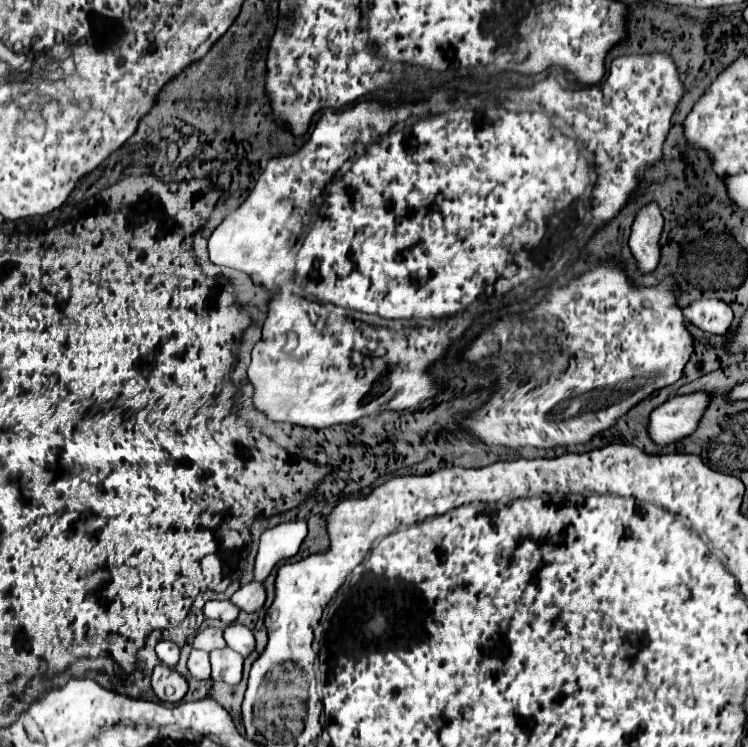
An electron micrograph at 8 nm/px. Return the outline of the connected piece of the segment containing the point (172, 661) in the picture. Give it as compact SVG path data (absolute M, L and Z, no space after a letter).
M160 641L156 645L156 655L158 655L158 661L160 665L164 667L174 667L180 659L180 649L176 643L170 643L170 641Z

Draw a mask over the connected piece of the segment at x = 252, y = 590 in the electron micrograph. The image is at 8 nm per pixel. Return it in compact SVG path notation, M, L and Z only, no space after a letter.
M252 581L252 583L240 587L240 589L230 597L230 601L232 601L234 605L238 605L238 609L244 611L244 613L256 613L256 611L264 605L264 601L266 601L266 591L264 591L262 583Z

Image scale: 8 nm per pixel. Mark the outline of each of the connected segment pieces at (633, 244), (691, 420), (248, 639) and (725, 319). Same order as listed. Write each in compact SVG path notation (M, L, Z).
M650 203L644 207L632 225L632 235L630 235L630 249L636 259L636 269L642 275L652 273L658 263L660 263L660 241L662 235L662 215L656 203Z
M692 393L668 399L664 405L650 413L650 421L646 427L648 439L656 447L666 447L674 441L684 439L696 429L700 415L710 399L712 397L706 393Z
M236 623L228 625L224 629L224 639L226 639L228 647L234 649L236 653L240 653L242 657L248 657L254 651L254 635L244 625L236 625Z
M696 299L682 309L682 315L692 325L716 335L724 335L732 323L732 309L720 299Z

